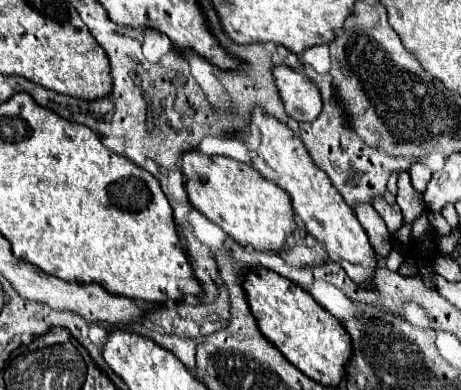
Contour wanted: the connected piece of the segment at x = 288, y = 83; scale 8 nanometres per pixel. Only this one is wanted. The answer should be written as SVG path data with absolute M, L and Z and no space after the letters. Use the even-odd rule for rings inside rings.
M274 66L276 86L286 112L298 122L312 122L322 112L322 98L318 86L302 72L288 66Z

